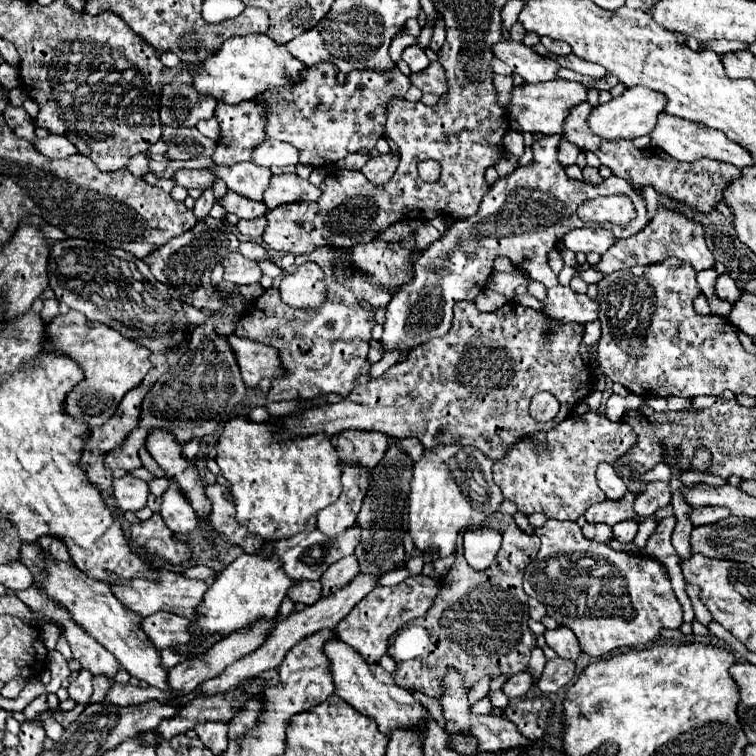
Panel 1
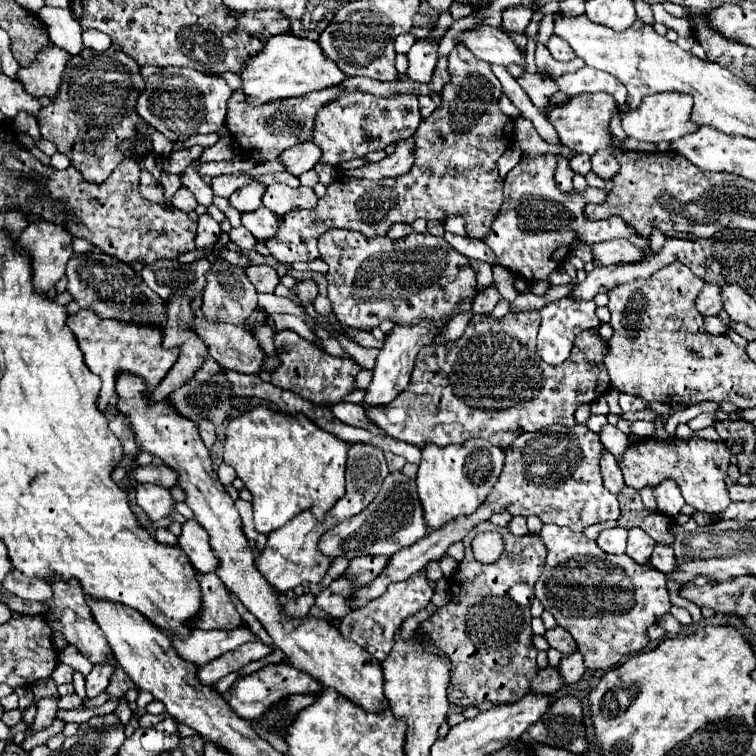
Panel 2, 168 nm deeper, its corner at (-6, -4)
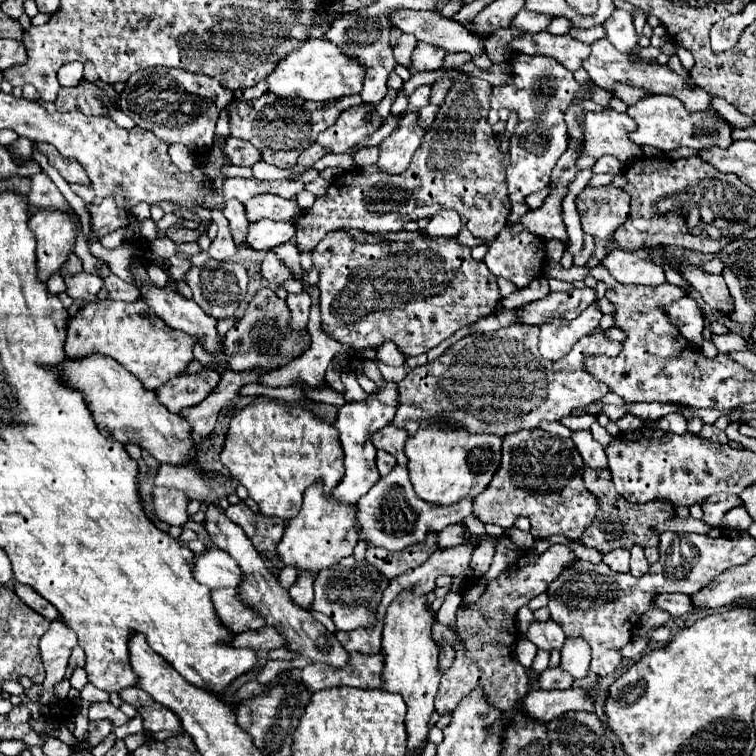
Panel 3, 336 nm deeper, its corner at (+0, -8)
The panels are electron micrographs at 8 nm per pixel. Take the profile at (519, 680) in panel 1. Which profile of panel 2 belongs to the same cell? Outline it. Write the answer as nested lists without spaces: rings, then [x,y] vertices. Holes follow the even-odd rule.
[[[547,667],[547,669],[541,669],[533,681],[531,681],[531,693],[533,695],[553,695],[555,691],[559,691],[563,685],[561,685],[561,679],[559,679],[559,671],[555,667]]]

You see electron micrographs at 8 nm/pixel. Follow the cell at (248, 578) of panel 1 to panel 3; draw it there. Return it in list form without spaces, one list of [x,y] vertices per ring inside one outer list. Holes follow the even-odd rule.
[[[321,481],[317,485],[311,485],[305,491],[299,515],[289,521],[285,535],[277,545],[279,559],[283,559],[285,565],[295,563],[301,571],[309,569],[313,573],[319,573],[321,569],[327,569],[341,561],[341,557],[351,555],[359,541],[357,517],[353,517],[353,509],[357,509],[357,505],[341,505],[341,501],[333,501],[331,495],[325,497]]]

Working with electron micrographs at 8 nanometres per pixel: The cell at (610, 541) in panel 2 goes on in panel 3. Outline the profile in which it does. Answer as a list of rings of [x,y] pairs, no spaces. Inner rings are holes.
[[[613,549],[611,553],[603,555],[603,563],[609,565],[615,573],[629,573],[629,551]]]

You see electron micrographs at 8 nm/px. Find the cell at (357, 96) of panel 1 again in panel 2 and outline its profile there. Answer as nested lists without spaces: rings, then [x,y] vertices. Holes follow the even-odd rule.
[[[341,89],[335,101],[319,109],[311,129],[311,141],[321,149],[321,165],[337,167],[343,161],[365,157],[371,151],[385,149],[393,141],[407,139],[421,121],[419,103],[413,93],[395,93],[391,97],[375,97],[359,89]]]

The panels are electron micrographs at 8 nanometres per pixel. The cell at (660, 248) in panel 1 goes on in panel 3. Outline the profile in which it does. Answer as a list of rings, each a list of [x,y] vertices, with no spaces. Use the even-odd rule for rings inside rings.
[[[583,287],[567,293],[549,293],[543,299],[525,303],[515,309],[517,323],[523,325],[545,325],[549,319],[577,319],[595,301],[595,289]]]

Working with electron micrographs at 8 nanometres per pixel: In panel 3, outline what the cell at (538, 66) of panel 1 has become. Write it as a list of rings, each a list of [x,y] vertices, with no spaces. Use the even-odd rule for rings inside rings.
[[[397,11],[393,13],[393,17],[389,17],[389,23],[397,29],[401,29],[403,33],[411,33],[415,35],[419,41],[423,43],[429,43],[429,45],[435,45],[435,47],[441,47],[445,49],[447,53],[469,53],[469,55],[483,55],[485,53],[485,47],[483,47],[483,39],[471,35],[461,23],[457,21],[449,21],[445,17],[441,17],[437,11]]]

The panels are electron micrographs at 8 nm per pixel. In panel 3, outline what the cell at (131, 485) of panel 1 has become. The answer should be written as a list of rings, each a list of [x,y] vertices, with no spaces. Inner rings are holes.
[[[157,487],[157,489],[153,491],[155,513],[159,515],[161,521],[165,521],[165,523],[169,523],[169,525],[179,525],[179,527],[183,527],[183,525],[189,521],[187,503],[189,503],[189,497],[185,497],[185,493],[181,493],[179,489]]]

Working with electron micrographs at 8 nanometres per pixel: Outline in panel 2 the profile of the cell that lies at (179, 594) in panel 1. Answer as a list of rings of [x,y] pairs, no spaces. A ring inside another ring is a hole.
[[[199,573],[199,587],[201,587],[201,611],[189,623],[191,627],[199,629],[225,629],[231,631],[239,627],[243,621],[235,611],[233,603],[229,601],[227,587],[215,575]]]

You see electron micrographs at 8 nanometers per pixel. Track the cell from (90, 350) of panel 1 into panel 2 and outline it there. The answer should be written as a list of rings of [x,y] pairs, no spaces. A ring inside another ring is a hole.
[[[81,309],[79,313],[71,315],[67,319],[67,325],[69,329],[73,329],[79,349],[85,355],[85,365],[93,373],[97,373],[103,381],[103,387],[97,397],[97,409],[107,419],[113,419],[119,413],[117,409],[119,397],[115,391],[119,373],[131,373],[131,375],[141,377],[145,383],[145,393],[151,393],[157,387],[157,383],[167,375],[167,371],[173,367],[173,363],[177,361],[177,349],[167,351],[161,347],[163,331],[153,329],[153,327],[147,329],[147,325],[135,325],[135,323],[115,321],[115,319],[99,319],[89,309]]]

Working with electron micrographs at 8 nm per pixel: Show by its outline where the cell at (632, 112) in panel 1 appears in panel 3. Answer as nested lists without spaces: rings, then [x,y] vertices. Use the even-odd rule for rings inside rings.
[[[651,95],[643,97],[635,105],[627,109],[627,115],[635,119],[637,131],[633,131],[629,137],[645,147],[651,145],[659,151],[673,151],[679,147],[691,147],[691,149],[711,149],[721,147],[727,149],[727,145],[733,145],[733,129],[729,123],[725,123],[719,115],[717,117],[705,117],[705,113],[689,113],[685,105],[673,97],[673,95]]]

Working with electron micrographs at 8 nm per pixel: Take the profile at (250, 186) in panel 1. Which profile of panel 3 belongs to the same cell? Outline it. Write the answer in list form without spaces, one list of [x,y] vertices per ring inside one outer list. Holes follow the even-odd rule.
[[[227,201],[223,213],[225,213],[227,221],[229,221],[229,227],[231,227],[231,235],[233,235],[235,245],[241,247],[241,245],[245,243],[247,227],[249,227],[249,221],[247,221],[243,203],[241,203],[241,201]]]

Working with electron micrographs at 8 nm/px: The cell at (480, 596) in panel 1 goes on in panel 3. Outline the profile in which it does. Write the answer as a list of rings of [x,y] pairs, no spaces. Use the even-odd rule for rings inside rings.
[[[551,545],[551,549],[547,549],[547,551],[535,561],[535,565],[531,565],[531,563],[521,563],[521,565],[513,565],[513,567],[509,567],[507,571],[503,571],[495,581],[489,583],[487,591],[483,593],[483,597],[481,597],[477,603],[471,603],[471,605],[465,605],[465,603],[463,603],[463,605],[459,607],[459,611],[457,611],[457,629],[459,629],[459,637],[463,639],[465,645],[459,645],[459,643],[457,643],[455,633],[453,633],[449,627],[445,627],[445,625],[441,625],[441,623],[435,623],[435,625],[433,625],[433,639],[435,639],[437,643],[439,643],[439,641],[449,643],[449,645],[453,645],[453,647],[457,649],[455,661],[453,661],[453,665],[443,673],[441,683],[439,683],[439,691],[437,691],[437,697],[435,697],[435,709],[437,709],[439,715],[453,713],[453,709],[459,705],[459,701],[461,701],[465,695],[469,695],[469,693],[471,693],[475,687],[479,687],[479,685],[485,689],[489,703],[495,705],[497,709],[513,709],[515,703],[521,701],[521,699],[527,695],[529,685],[531,685],[531,683],[529,683],[529,671],[527,671],[519,661],[515,661],[515,659],[511,657],[511,645],[513,645],[515,639],[517,639],[517,621],[515,621],[515,619],[517,619],[517,611],[519,611],[525,603],[529,603],[533,597],[545,593],[547,587],[549,587],[565,569],[569,569],[575,561],[577,561],[577,555],[571,551],[571,547],[567,547],[567,545]]]

